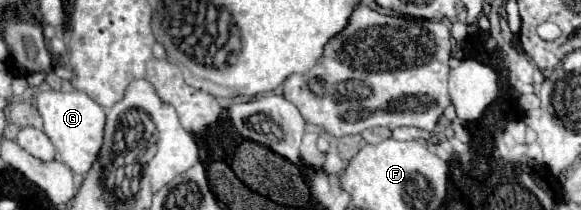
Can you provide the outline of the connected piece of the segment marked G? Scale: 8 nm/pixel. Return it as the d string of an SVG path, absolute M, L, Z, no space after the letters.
M41 90L37 94L37 110L43 118L43 132L57 150L57 158L75 174L85 176L97 160L105 136L105 110L79 90Z

